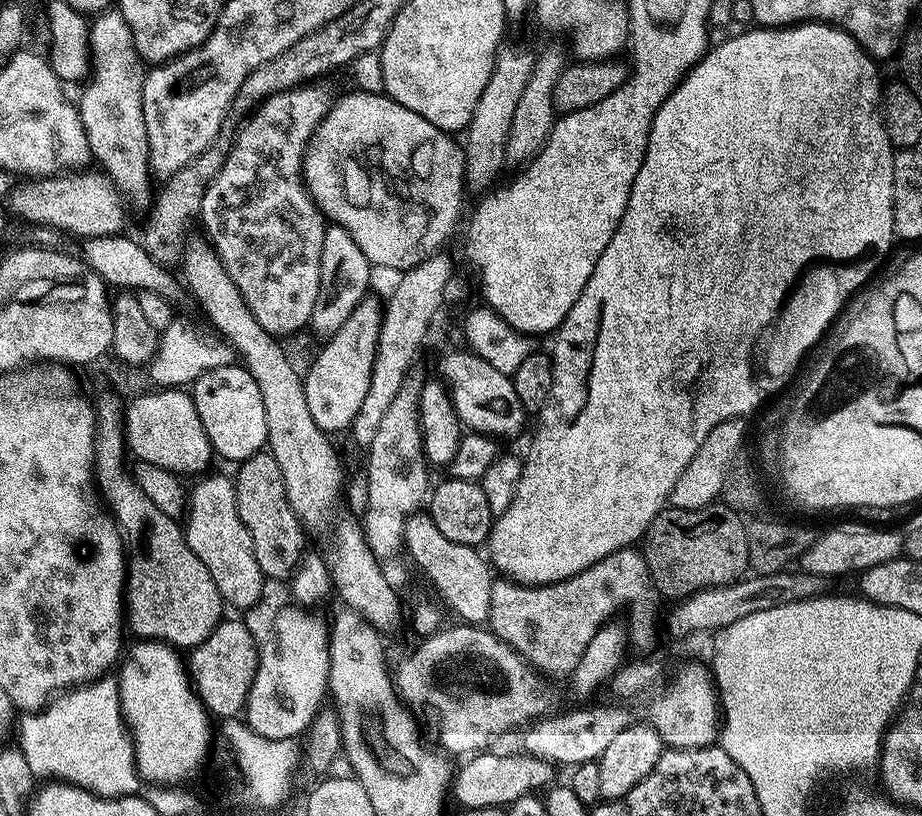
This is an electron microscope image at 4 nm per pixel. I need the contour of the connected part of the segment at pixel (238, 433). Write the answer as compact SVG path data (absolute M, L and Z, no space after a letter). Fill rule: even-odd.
M233 362L203 372L190 385L190 395L194 410L206 430L206 438L210 438L212 451L217 457L225 456L228 460L243 462L267 445L266 412L262 410L262 396L258 394L258 384L247 368Z

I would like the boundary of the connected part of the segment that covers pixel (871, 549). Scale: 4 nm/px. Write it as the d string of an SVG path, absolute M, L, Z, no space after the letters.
M867 522L836 524L829 532L820 532L810 550L800 557L798 564L803 571L831 578L865 572L870 566L897 559L904 552L904 532L892 526L877 526Z

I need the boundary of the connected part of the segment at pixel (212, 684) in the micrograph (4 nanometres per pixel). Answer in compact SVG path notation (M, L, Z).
M221 619L220 625L196 648L191 649L186 667L196 694L213 717L236 718L244 711L250 686L254 682L256 667L260 661L258 640L240 620Z

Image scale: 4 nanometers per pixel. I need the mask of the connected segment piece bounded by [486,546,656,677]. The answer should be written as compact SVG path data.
M629 546L614 554L606 554L606 558L594 562L594 566L553 584L517 584L515 580L507 578L493 579L486 624L498 639L510 645L533 668L549 677L560 676L563 672L564 675L570 674L576 669L578 658L582 658L582 650L586 650L586 642L590 642L596 631L613 619L619 608L624 608L627 604L632 604L631 643L640 648L650 647L656 640L652 633L652 627L656 624L656 608L652 605L652 596L654 597L654 585L648 575L648 564L644 561L643 551Z

